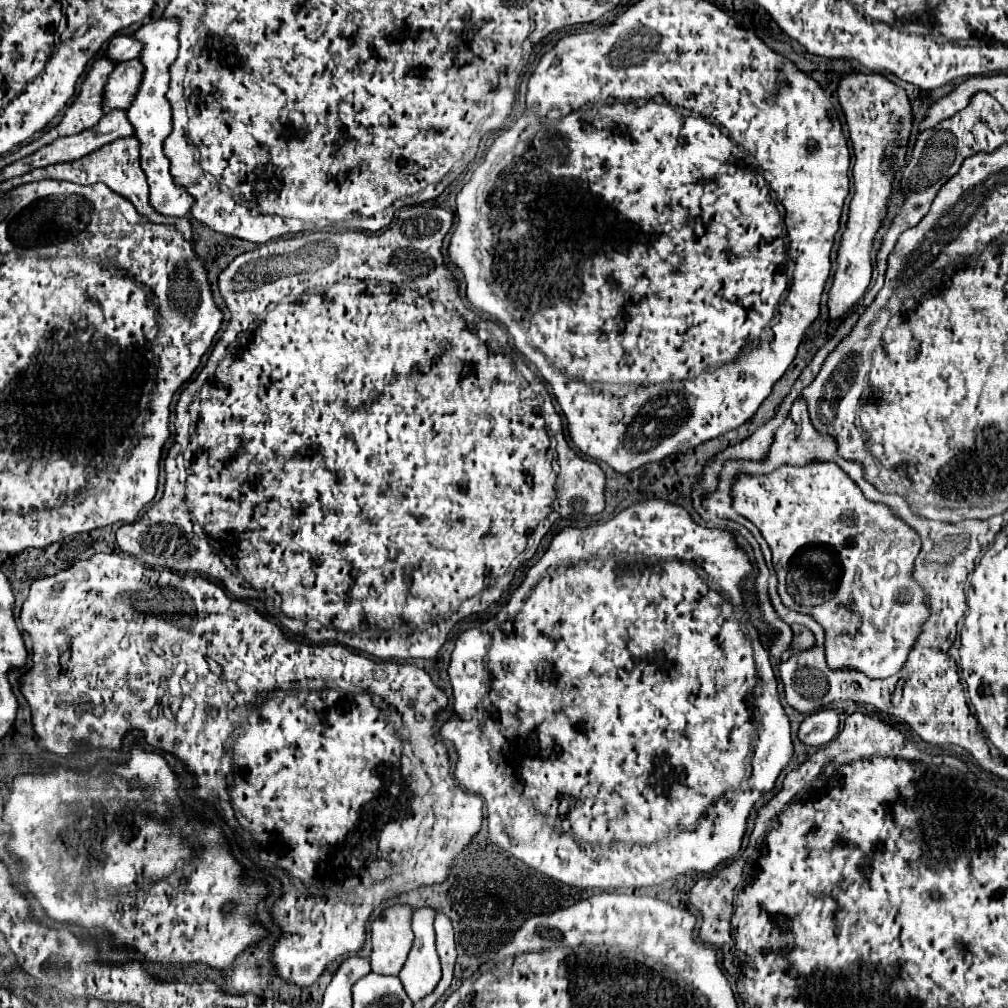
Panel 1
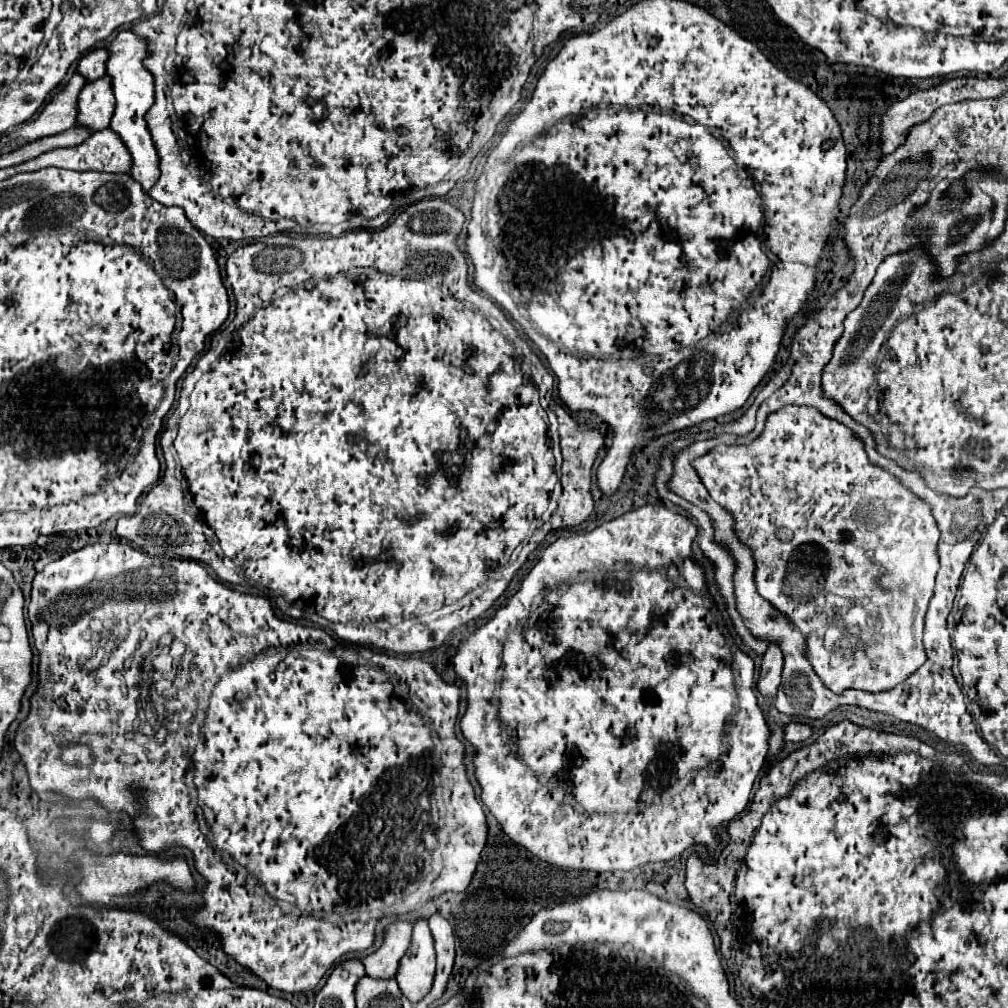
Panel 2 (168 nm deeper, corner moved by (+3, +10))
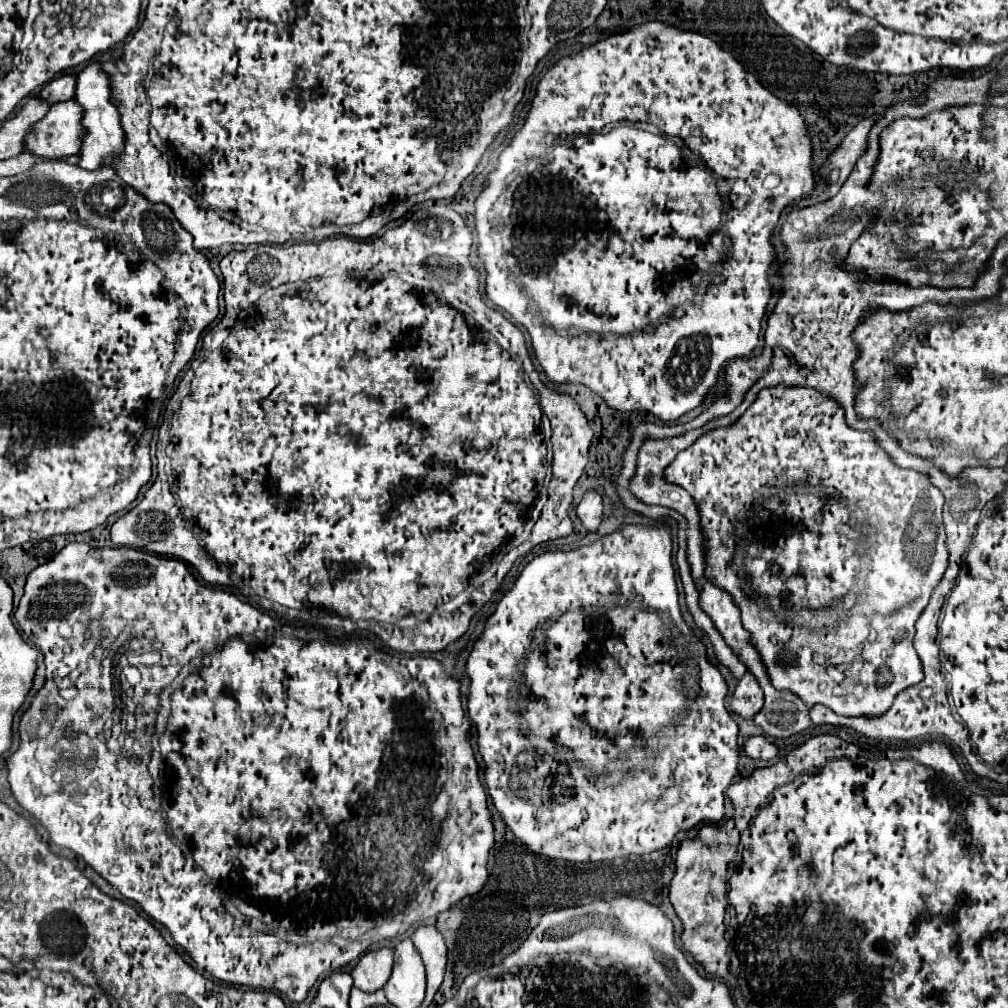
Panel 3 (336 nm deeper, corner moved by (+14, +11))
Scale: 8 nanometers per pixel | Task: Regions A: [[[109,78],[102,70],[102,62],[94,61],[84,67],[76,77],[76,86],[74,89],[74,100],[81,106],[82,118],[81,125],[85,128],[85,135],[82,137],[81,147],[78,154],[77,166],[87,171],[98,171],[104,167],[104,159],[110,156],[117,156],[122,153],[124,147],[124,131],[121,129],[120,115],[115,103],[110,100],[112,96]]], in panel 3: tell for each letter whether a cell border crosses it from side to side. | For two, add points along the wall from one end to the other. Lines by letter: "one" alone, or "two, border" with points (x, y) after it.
A: one

